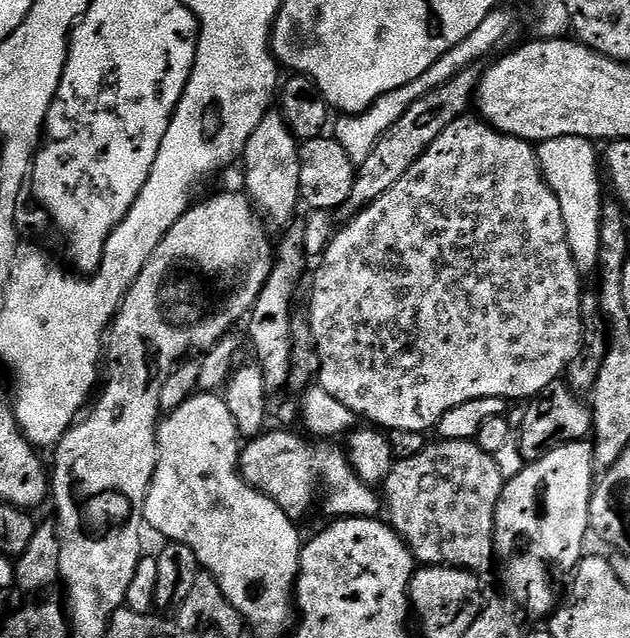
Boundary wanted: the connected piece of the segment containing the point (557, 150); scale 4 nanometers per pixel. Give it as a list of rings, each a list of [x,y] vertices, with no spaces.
[[[561,137],[560,139],[552,139],[551,141],[543,141],[537,146],[538,162],[542,168],[542,176],[546,178],[548,187],[552,187],[552,191],[556,195],[556,199],[560,199],[560,211],[564,211],[564,227],[568,231],[568,247],[574,256],[574,262],[578,268],[579,274],[587,275],[586,273],[593,274],[598,268],[598,256],[600,255],[600,219],[602,218],[602,207],[604,204],[604,196],[602,197],[602,185],[604,189],[604,181],[598,178],[598,169],[600,173],[600,153],[596,150],[595,142],[588,140],[587,137]]]

